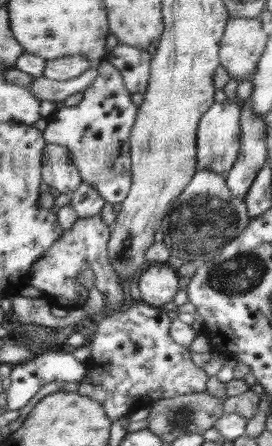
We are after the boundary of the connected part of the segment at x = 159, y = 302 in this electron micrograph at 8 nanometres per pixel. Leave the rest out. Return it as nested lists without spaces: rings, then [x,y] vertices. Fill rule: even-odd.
[[[153,263],[139,276],[138,287],[141,293],[141,302],[158,308],[163,307],[168,301],[174,299],[180,282],[171,265]]]

